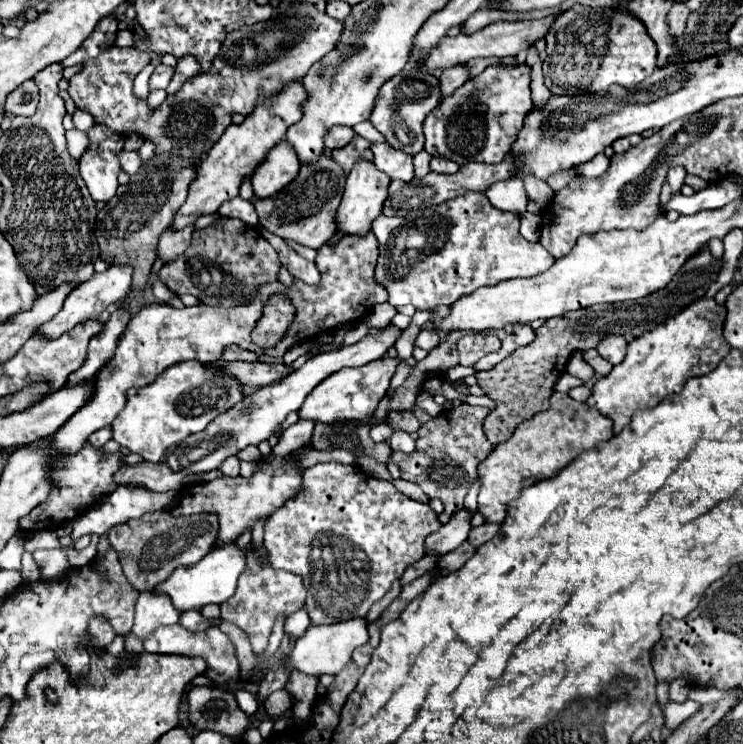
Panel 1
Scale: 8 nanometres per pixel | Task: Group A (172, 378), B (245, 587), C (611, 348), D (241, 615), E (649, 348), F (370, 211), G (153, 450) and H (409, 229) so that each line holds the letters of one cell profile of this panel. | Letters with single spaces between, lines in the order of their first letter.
A G
B D
C
E
F
H

